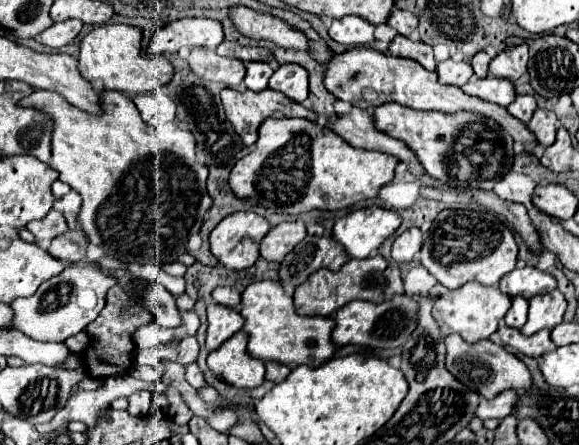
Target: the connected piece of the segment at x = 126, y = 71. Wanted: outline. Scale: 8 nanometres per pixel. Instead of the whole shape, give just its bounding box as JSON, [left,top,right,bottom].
[79,25,173,93]

